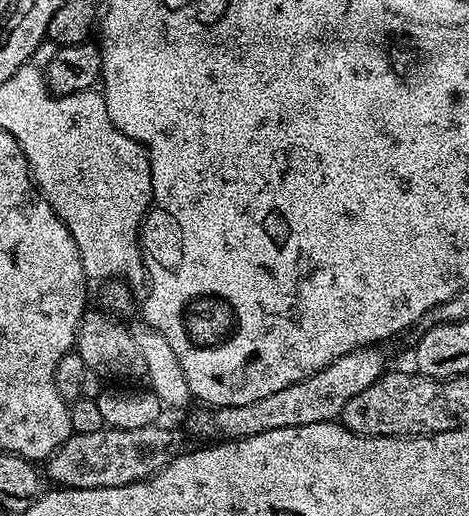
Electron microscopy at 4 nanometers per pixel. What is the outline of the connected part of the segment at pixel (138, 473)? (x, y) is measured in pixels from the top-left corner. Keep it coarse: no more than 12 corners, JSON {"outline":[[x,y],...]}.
{"outline":[[156,424],[72,433],[44,463],[71,490],[152,478],[175,456]]}

